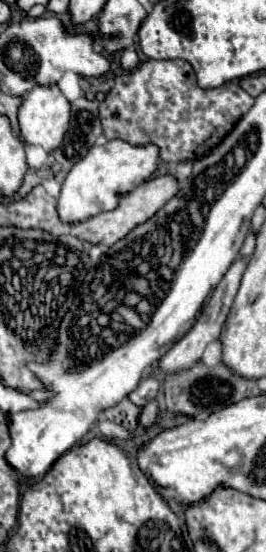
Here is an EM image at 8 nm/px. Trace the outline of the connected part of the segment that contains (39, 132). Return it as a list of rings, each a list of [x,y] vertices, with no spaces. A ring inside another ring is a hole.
[[[57,85],[33,87],[33,91],[29,91],[23,105],[19,107],[21,135],[29,145],[41,145],[47,151],[53,151],[61,145],[63,135],[67,133],[69,115],[71,115],[71,105],[69,105],[69,101],[65,99],[65,95],[61,93],[61,89]]]

